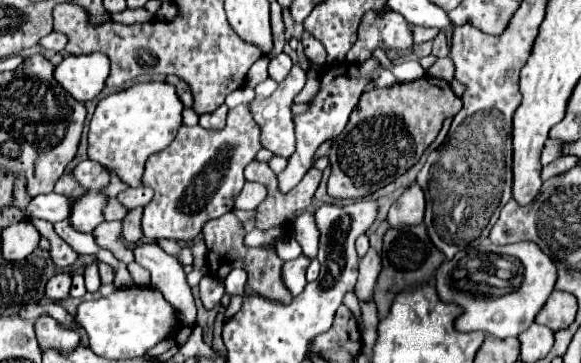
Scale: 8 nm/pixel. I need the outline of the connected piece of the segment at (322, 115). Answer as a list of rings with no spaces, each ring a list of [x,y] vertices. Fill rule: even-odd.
[[[369,59],[369,61],[361,63],[361,65],[343,61],[343,63],[331,65],[331,67],[327,67],[327,69],[323,71],[323,75],[321,75],[321,87],[319,87],[317,97],[315,97],[313,103],[311,103],[311,109],[309,109],[305,115],[295,115],[297,149],[295,149],[295,153],[289,157],[287,169],[277,175],[277,177],[279,177],[279,189],[281,189],[281,191],[293,189],[293,187],[303,179],[303,175],[311,169],[311,165],[313,165],[313,155],[315,155],[317,147],[319,147],[325,139],[333,139],[333,137],[337,137],[337,135],[345,129],[345,125],[347,125],[347,121],[349,121],[349,115],[351,115],[353,107],[357,105],[357,101],[359,101],[359,97],[361,97],[365,85],[367,85],[367,79],[365,79],[365,77],[367,77],[377,65],[379,65],[379,61],[375,61],[375,59]]]

